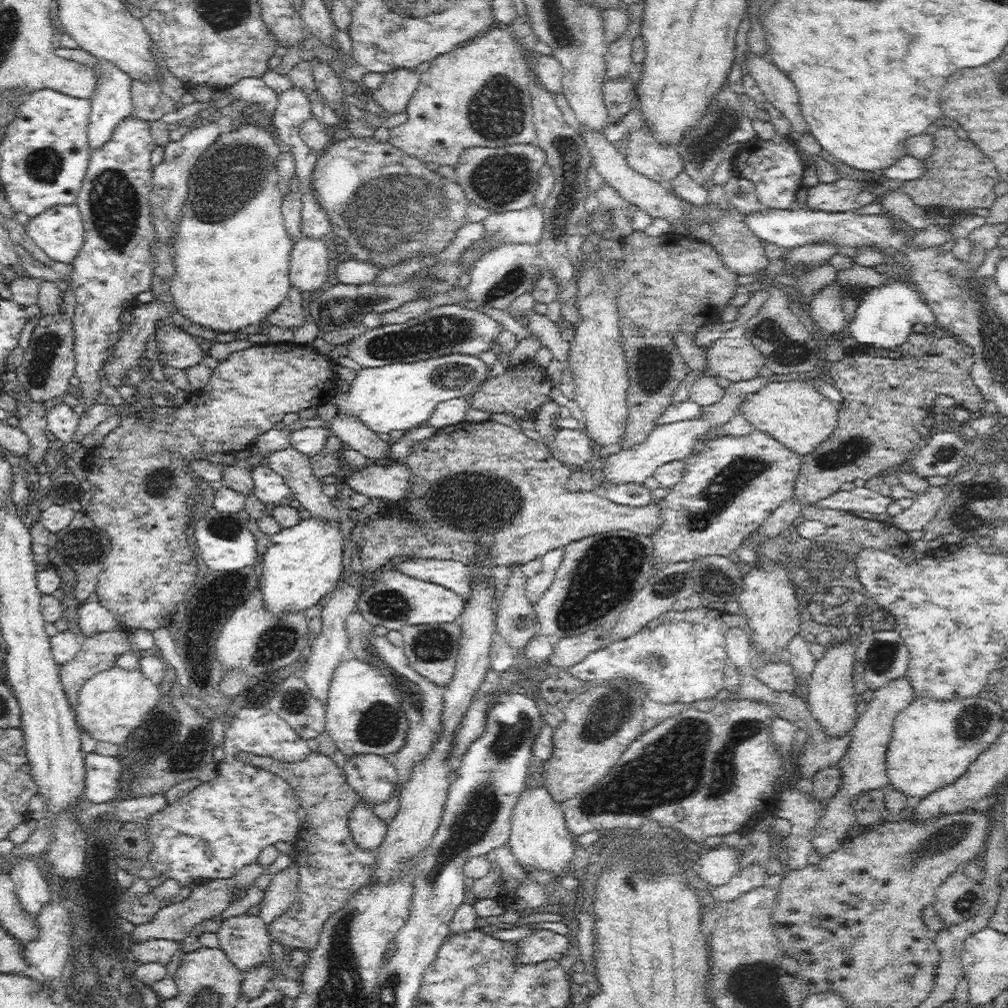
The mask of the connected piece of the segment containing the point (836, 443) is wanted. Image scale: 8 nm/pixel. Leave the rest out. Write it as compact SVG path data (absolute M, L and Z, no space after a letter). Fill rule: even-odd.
M933 330L924 333L912 332L904 344L900 344L900 346L893 349L893 351L900 354L899 358L889 358L886 356L880 356L880 354L876 354L875 351L866 351L869 347L871 347L872 350L876 350L877 346L874 345L864 345L862 346L862 350L860 350L860 346L861 345L858 344L858 348L854 348L850 356L846 356L846 358L842 358L842 360L839 361L834 361L832 368L830 368L831 377L835 382L834 386L838 391L840 391L840 394L843 397L843 403L837 406L838 424L836 430L834 430L834 432L832 432L824 442L821 442L821 444L818 445L810 454L801 457L802 464L800 464L800 472L798 472L796 482L793 486L795 494L793 498L798 502L803 502L803 504L812 505L814 502L818 502L818 500L828 498L828 496L834 494L836 491L840 491L840 486L842 486L844 482L852 482L853 480L856 480L856 478L862 478L862 480L866 481L867 479L881 476L881 473L884 472L884 470L889 471L891 468L896 468L896 466L905 464L907 459L910 457L908 452L910 452L910 450L918 449L917 444L920 442L922 436L914 429L914 427L921 423L927 423L931 419L931 409L934 406L936 396L940 394L948 394L954 396L956 404L960 404L960 407L966 408L970 412L982 411L985 398L982 396L980 389L973 383L973 380L968 378L968 372L964 374L964 368L962 368L962 372L960 372L960 368L958 368L958 372L954 372L954 374L952 374L952 370L946 370L948 366L952 366L952 362L954 362L954 364L958 362L958 366L960 366L962 360L960 360L960 358L954 358L954 352L952 352L952 356L950 356L950 346L948 346L948 344L942 344L942 346L940 346L940 340L934 337Z

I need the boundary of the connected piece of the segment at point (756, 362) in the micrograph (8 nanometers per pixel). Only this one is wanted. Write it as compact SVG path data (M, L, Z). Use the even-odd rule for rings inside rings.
M746 337L722 338L706 348L706 371L731 382L750 380L766 371L765 356Z

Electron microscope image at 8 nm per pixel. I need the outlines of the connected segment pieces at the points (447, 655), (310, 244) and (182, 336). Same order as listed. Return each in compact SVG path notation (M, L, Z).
M457 621L443 623L426 623L423 625L404 625L400 630L404 640L403 650L410 667L430 682L445 687L454 676L460 634L462 629Z
M302 237L293 244L289 262L288 277L290 277L290 286L300 289L300 292L314 291L320 289L327 281L328 264L330 255L329 245L326 239L314 239L312 237Z
M167 322L155 332L158 360L174 368L190 368L202 362L205 352L192 335Z

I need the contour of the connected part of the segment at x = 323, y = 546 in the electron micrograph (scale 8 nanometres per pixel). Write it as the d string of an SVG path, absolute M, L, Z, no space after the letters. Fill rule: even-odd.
M312 517L271 535L270 539L268 551L260 563L262 576L259 584L265 608L272 616L282 616L290 610L306 610L322 602L327 593L335 589L343 572L344 536L340 523Z

